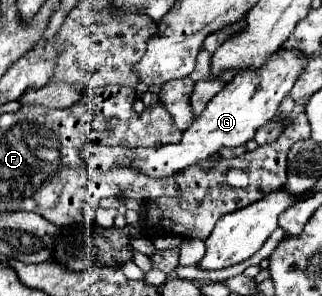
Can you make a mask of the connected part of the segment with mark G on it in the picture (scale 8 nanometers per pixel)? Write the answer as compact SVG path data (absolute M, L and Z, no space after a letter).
M280 48L278 52L274 52L274 56L270 56L270 60L266 60L266 64L262 64L262 68L252 68L252 70L246 68L246 72L236 74L234 80L226 84L222 92L218 92L208 102L204 112L184 132L180 144L136 148L136 150L86 144L82 148L82 156L88 168L92 170L98 170L98 168L106 170L118 164L132 164L132 166L142 168L154 178L174 174L182 168L196 164L198 160L208 160L210 154L218 152L220 146L242 146L248 140L252 140L254 132L276 114L284 96L290 94L290 88L294 86L294 80L298 80L298 76L302 74L302 68L306 68L306 56L302 56L302 52L294 48Z

